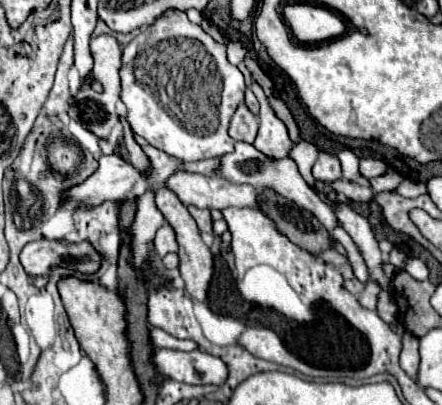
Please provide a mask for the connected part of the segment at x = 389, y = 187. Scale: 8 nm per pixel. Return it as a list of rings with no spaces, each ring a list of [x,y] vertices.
[[[389,169],[389,173],[385,177],[377,177],[377,179],[369,179],[369,185],[375,193],[379,191],[393,191],[397,185],[401,183],[401,175],[395,173],[393,169]]]

